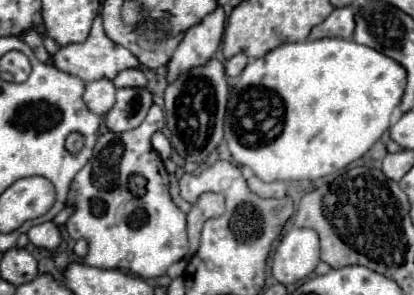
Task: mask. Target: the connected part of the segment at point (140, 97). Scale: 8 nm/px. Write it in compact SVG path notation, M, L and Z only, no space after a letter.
M120 88L116 104L106 114L106 126L112 132L126 132L136 128L152 106L152 94L146 88Z

